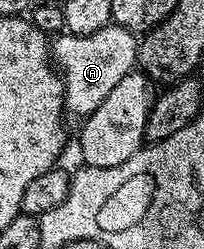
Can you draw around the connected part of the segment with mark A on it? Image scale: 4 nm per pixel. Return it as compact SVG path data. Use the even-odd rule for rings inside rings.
M109 23L106 27L93 33L81 35L64 31L53 36L50 41L50 56L59 72L61 81L64 83L65 110L69 114L77 113L77 118L80 119L90 116L100 106L102 99L106 99L106 95L110 95L110 90L120 82L122 75L131 73L137 68L137 48L137 34L115 23Z

